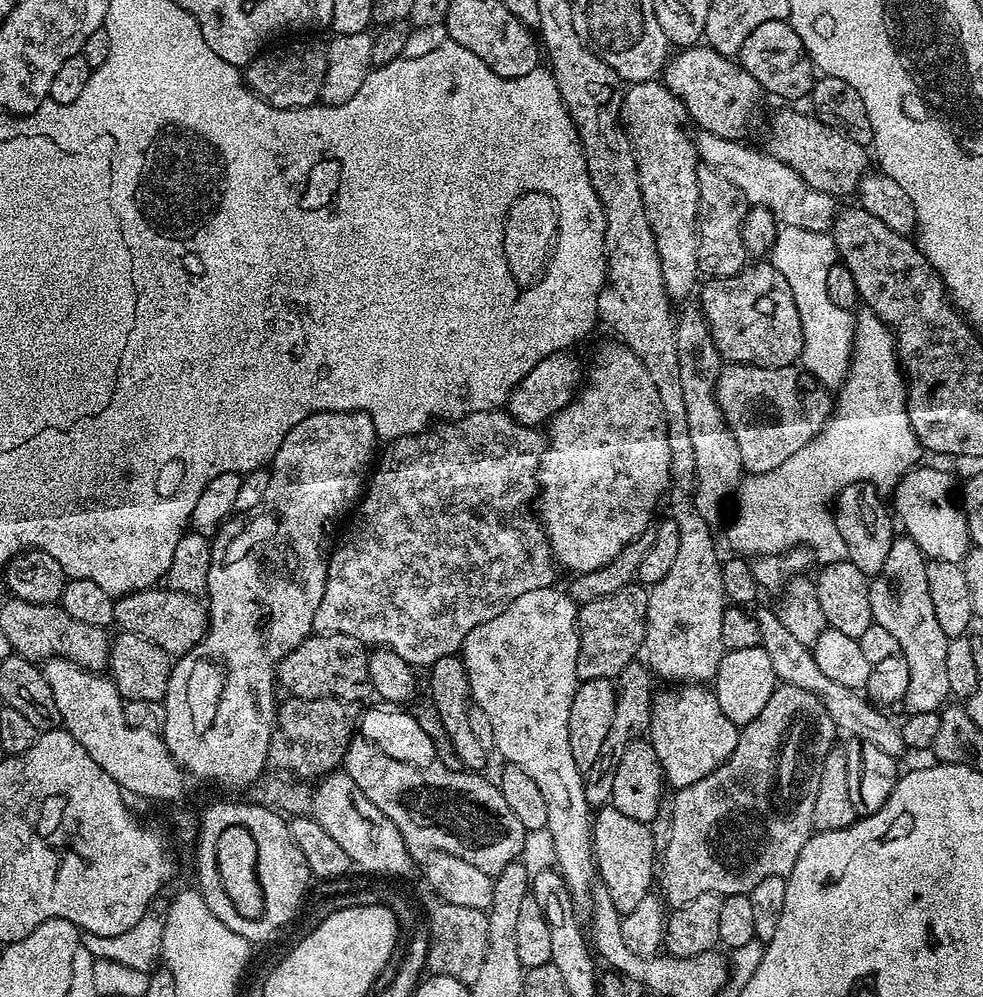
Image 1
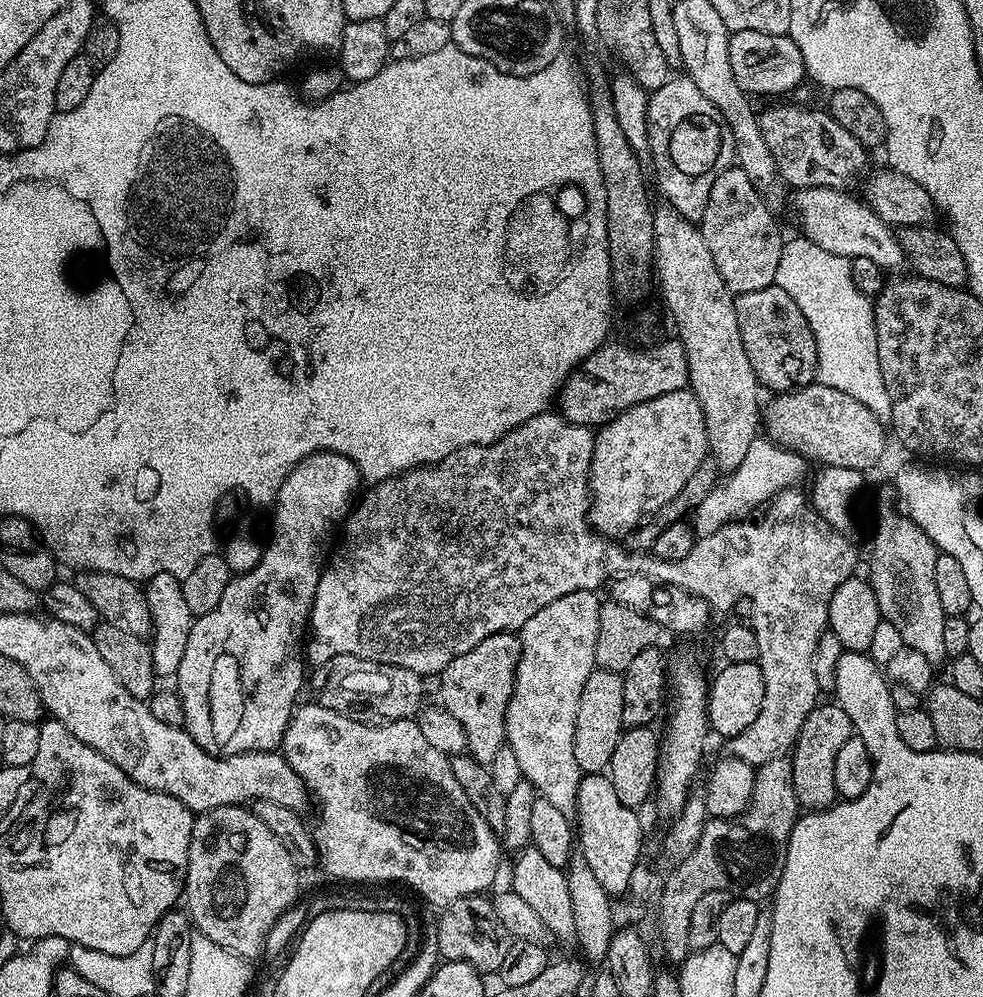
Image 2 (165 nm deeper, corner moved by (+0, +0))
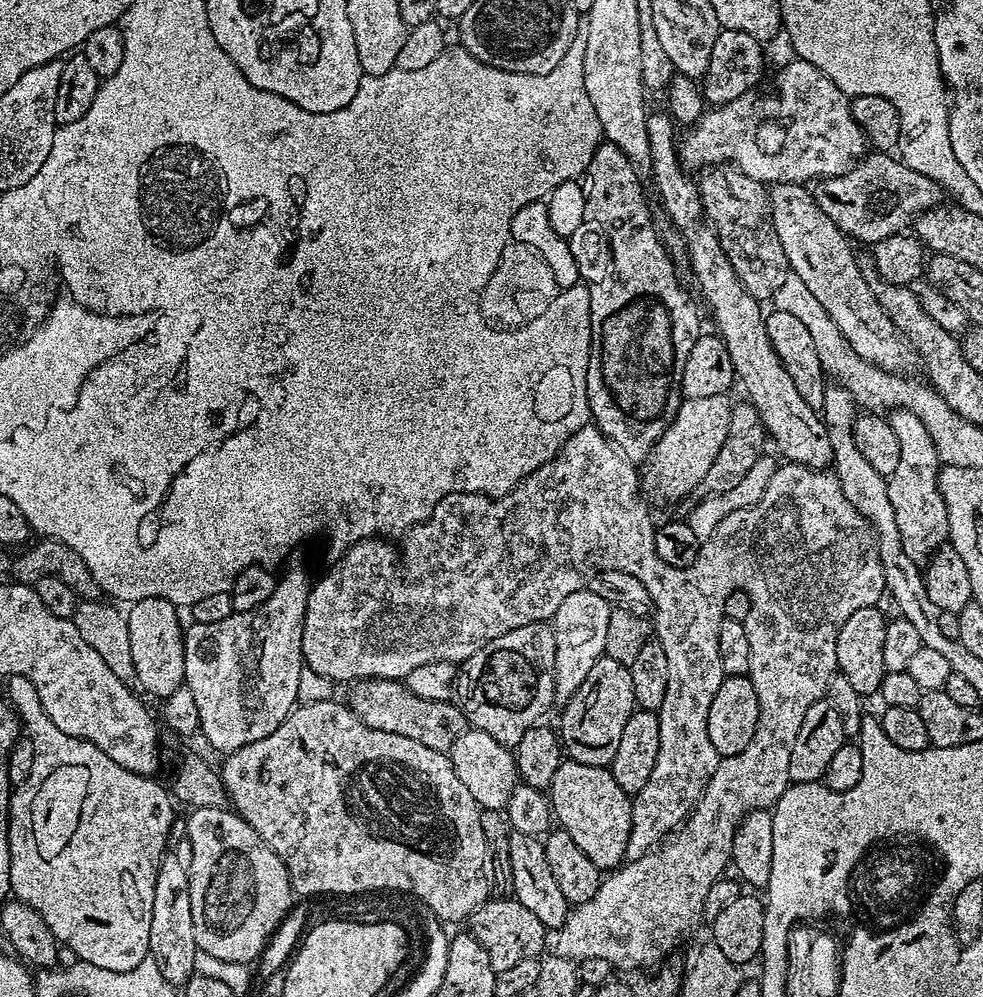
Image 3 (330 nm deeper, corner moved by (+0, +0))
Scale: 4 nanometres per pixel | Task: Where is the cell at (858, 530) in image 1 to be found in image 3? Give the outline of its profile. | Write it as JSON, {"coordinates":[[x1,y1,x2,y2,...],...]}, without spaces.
{"coordinates":[[653,111,646,122,646,134,650,134,650,158,652,167,650,177,656,183,656,192,664,203,664,210,668,214,671,227,679,232,684,240,684,250,687,263,692,263,692,274,696,278,696,284,704,295,704,300,712,310,712,316,716,319,715,331,722,338,726,350,730,353,730,362,734,362,736,380,744,383,744,392,747,403,753,404,764,423,764,431,776,443,778,451,784,455,783,459,790,464,801,464,807,468,827,469,833,463,829,435,826,426,821,419,821,413,798,394,790,374,786,374,786,366,782,366,782,358,774,354,774,346,770,346,770,336,766,334,765,313,760,313,761,301,753,298,742,282,738,282,738,274,734,274,734,266,730,266,730,258,726,258,726,250,722,250,722,242,718,242,718,234,712,225,708,223,708,217,704,214,700,186,695,179,691,180,689,173,680,162,678,151,678,128,667,111]]}

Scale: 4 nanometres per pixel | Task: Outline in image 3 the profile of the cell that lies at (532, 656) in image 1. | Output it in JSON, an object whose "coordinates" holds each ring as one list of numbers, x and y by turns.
{"coordinates":[[588,587,570,594,550,621,554,630,554,686,556,700,566,702,586,682,586,674,590,674,594,662,604,655,606,646,606,629,610,626,610,614,613,608,606,602,606,598,598,598]]}

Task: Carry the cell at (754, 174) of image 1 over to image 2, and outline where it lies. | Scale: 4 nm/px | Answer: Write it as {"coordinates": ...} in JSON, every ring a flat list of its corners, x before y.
{"coordinates":[[802,188,795,195,796,212,800,215,801,226,804,227,803,235,820,246,822,250,829,251,830,254,847,256,850,260,870,258,870,262,874,262,879,268,885,270,905,267,904,252,898,246,893,229,885,224,882,218,878,218,878,214,874,214,867,204,846,196,847,193,837,188]]}

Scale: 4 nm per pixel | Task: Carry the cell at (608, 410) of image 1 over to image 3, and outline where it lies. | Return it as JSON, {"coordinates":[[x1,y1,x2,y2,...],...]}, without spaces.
{"coordinates":[[727,395,693,400,681,399,675,418,662,434,662,438,658,438,658,442,652,446,652,453,642,464,640,487,643,495,653,505,664,504,667,500,679,502,691,497,702,478,706,478,706,470,710,470,730,430,732,404,728,399]]}

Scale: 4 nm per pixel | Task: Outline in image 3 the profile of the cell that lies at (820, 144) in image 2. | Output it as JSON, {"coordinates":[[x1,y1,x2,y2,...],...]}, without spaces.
{"coordinates":[[873,151,849,172,815,181,814,195,826,218,841,228,845,236,871,246,882,238,901,235,920,213,937,207,942,190,938,182,918,174,918,170,910,170,895,155]]}

